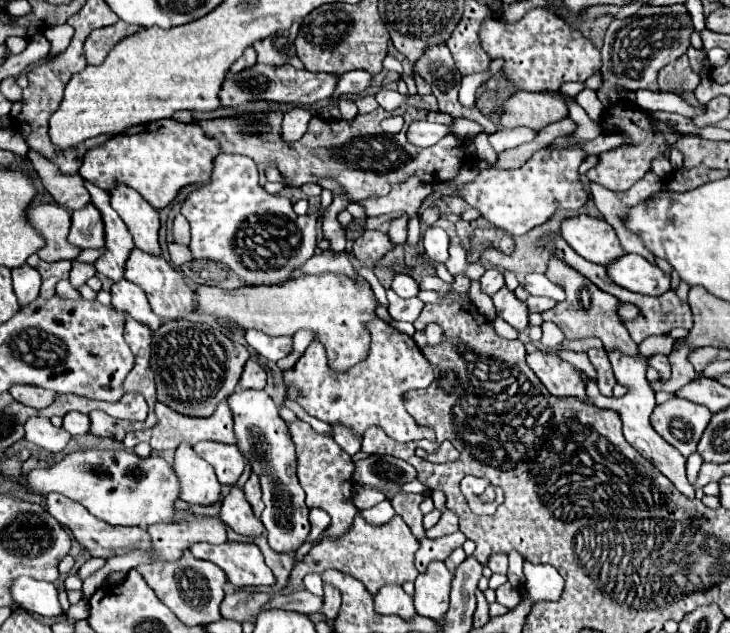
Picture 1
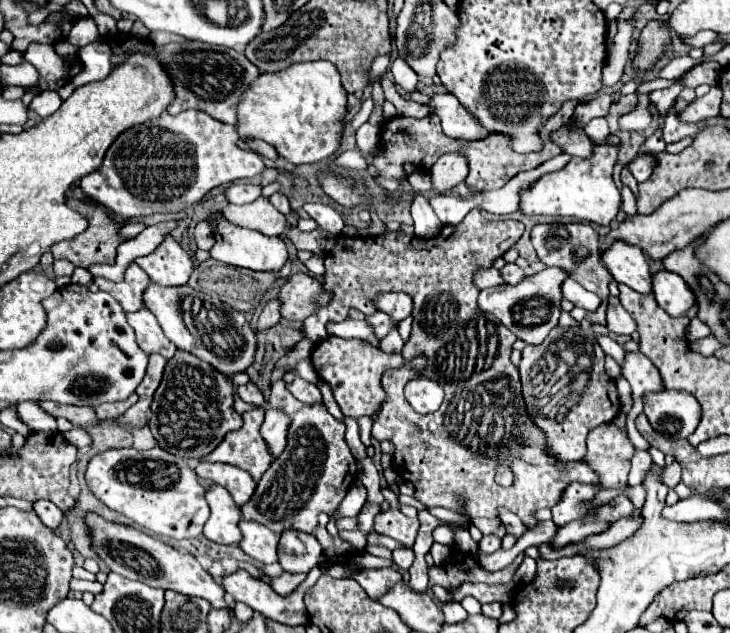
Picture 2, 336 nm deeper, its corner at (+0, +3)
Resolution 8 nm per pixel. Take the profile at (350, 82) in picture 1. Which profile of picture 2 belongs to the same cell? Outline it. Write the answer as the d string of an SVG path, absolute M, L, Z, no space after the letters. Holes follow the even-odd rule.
M326 60L300 62L274 74L260 74L238 102L240 140L262 138L292 164L326 160L340 144L346 96L338 68Z

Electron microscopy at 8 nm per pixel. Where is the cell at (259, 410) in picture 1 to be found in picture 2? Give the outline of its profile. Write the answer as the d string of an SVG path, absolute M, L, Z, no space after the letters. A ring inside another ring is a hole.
M288 528L280 534L278 542L278 562L286 572L304 572L318 566L322 558L322 546L314 534L306 534Z

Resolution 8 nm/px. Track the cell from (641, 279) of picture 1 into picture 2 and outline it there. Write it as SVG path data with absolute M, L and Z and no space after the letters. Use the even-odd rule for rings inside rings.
M660 270L652 274L652 294L662 310L670 316L690 316L696 314L696 298L686 282L668 270Z

